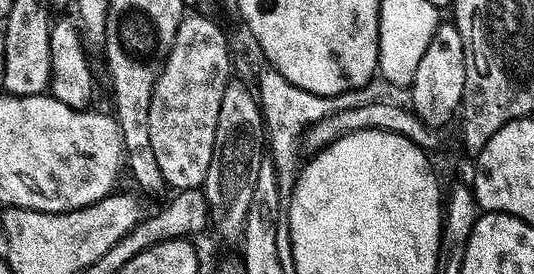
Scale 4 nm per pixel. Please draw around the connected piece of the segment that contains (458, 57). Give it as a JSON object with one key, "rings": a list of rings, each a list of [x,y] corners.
{"rings":[[[444,23],[437,30],[429,50],[425,50],[425,58],[421,60],[421,66],[417,68],[415,80],[409,89],[412,104],[410,107],[415,115],[420,116],[430,128],[446,129],[446,124],[454,116],[456,119],[457,113],[462,109],[468,71],[467,47],[459,29],[454,23]]]}

